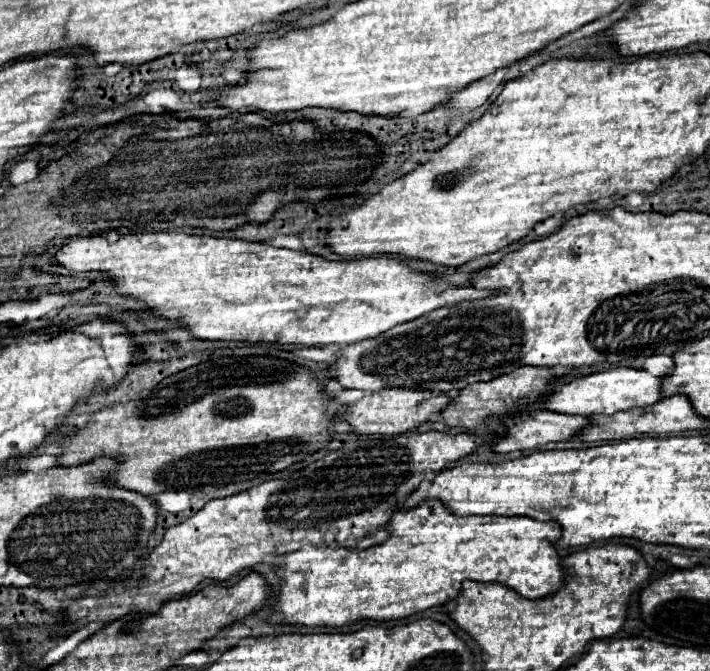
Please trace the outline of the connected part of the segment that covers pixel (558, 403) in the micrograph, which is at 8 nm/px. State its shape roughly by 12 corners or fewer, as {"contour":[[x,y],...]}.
{"contour":[[624,368],[554,388],[546,408],[582,416],[646,408],[662,380]]}

